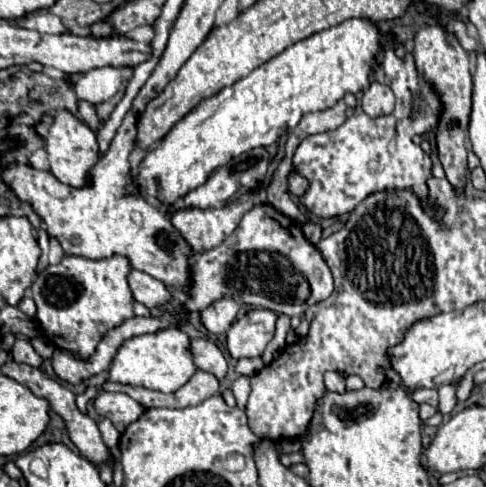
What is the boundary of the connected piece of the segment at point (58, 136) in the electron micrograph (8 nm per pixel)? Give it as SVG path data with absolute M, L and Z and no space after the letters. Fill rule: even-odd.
M62 110L56 114L54 124L50 128L50 134L46 136L46 152L48 152L50 172L60 182L74 186L74 188L84 188L88 184L90 170L100 158L96 134L84 122L80 122L76 116L72 116L68 110Z

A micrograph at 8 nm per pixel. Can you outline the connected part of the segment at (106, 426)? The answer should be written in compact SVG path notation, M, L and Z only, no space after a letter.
M104 418L104 420L98 424L98 428L100 428L100 432L102 432L104 444L106 444L108 448L114 448L114 446L118 444L118 438L120 438L120 432L114 428L114 424L112 424L108 418Z

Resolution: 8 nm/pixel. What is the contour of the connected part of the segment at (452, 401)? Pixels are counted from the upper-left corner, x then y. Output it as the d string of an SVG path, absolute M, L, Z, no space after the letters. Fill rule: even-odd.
M460 380L438 388L438 394L440 394L440 406L438 406L438 410L440 410L442 414L450 414L452 408L456 406L456 386L458 386L458 382L460 382Z

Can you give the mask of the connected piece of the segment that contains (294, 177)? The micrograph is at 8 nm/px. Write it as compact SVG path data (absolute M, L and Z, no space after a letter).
M290 172L290 174L288 174L288 192L290 192L290 194L302 196L302 194L306 192L306 188L308 188L306 178L302 178L302 176L296 174L296 172Z

